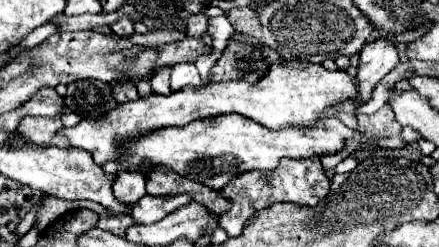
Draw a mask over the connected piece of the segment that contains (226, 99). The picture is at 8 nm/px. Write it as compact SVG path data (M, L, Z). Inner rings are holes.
M280 62L270 64L264 78L256 84L248 84L246 80L228 80L228 82L210 82L208 86L200 88L182 88L180 92L172 92L168 96L150 94L148 98L138 98L134 102L118 104L112 112L98 116L98 118L84 118L72 128L64 128L62 134L68 136L70 144L82 150L88 150L96 164L106 164L116 160L118 144L114 138L132 138L142 136L162 126L184 126L192 120L220 116L220 114L242 114L246 118L264 124L266 128L284 128L284 126L314 126L322 112L328 106L334 106L344 100L358 98L354 78L348 76L344 70L330 72L320 64L304 64L304 62Z

